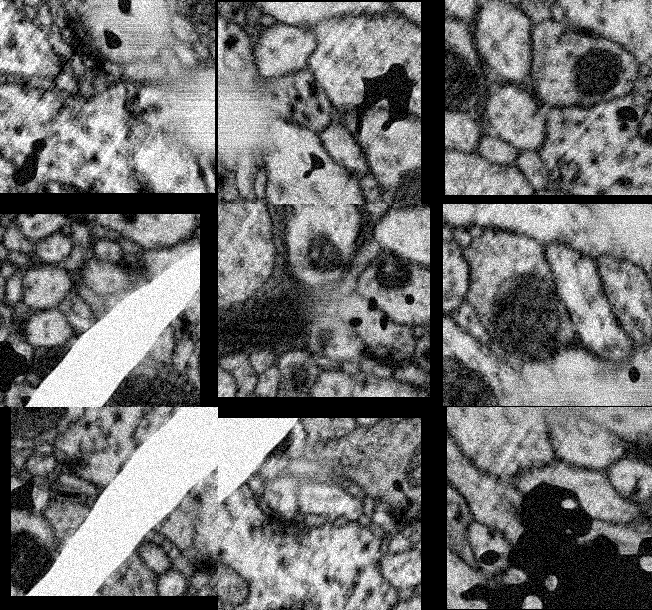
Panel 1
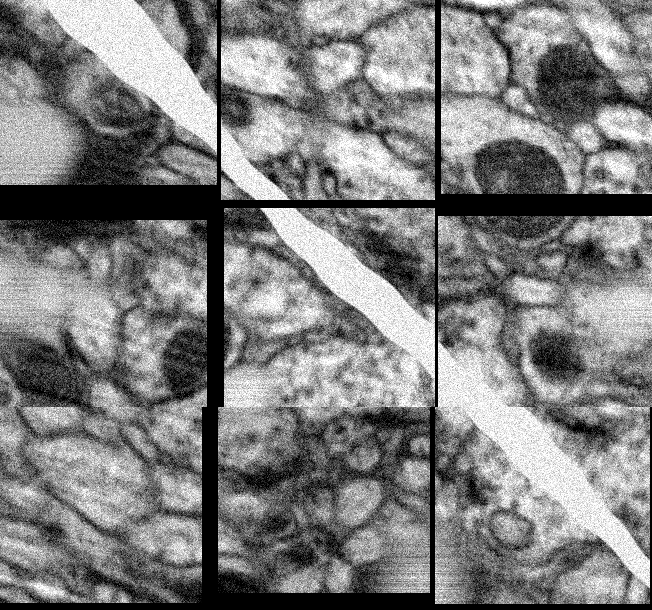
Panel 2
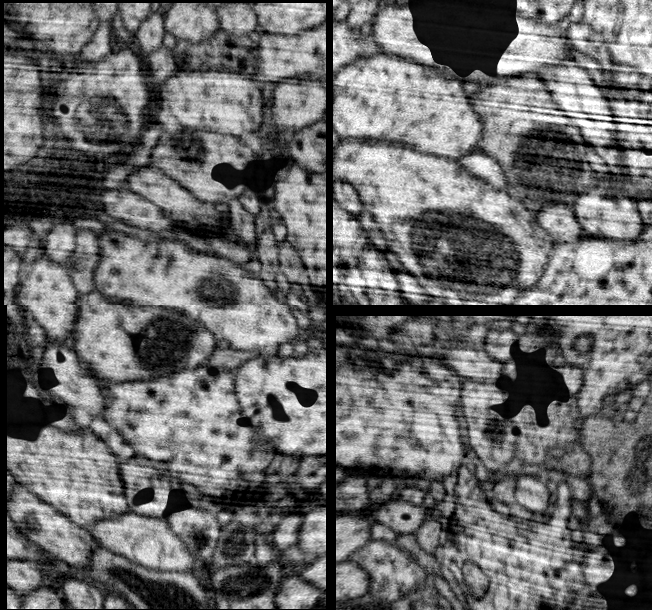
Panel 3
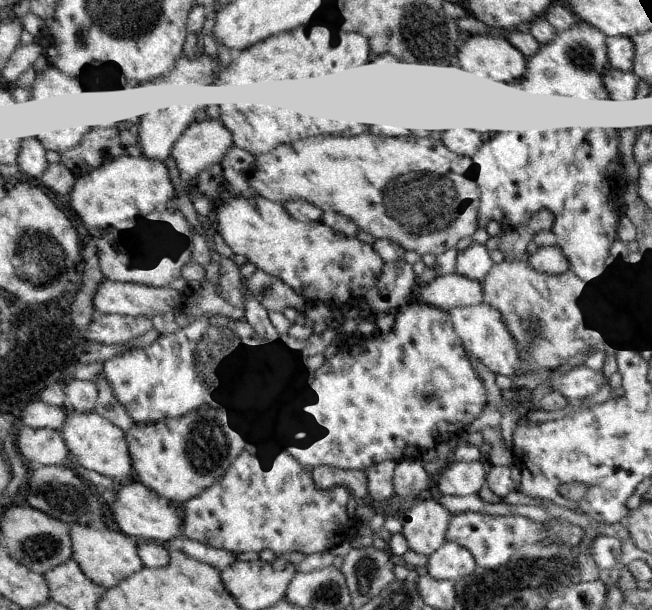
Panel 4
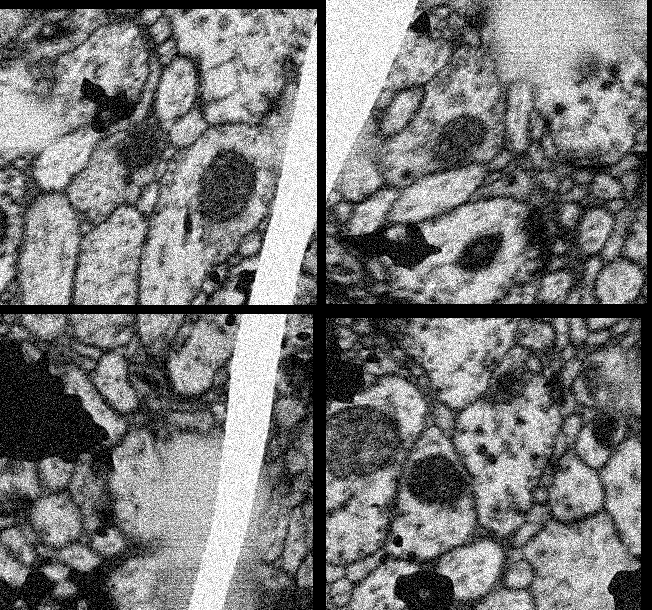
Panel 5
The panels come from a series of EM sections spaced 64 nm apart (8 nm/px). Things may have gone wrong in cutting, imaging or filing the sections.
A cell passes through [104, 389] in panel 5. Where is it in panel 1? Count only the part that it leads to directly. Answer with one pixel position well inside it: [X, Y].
[283, 50]

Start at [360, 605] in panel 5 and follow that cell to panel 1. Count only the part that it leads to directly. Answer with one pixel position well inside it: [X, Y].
[503, 32]

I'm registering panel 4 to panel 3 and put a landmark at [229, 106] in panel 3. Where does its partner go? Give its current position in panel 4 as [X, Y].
[145, 187]

